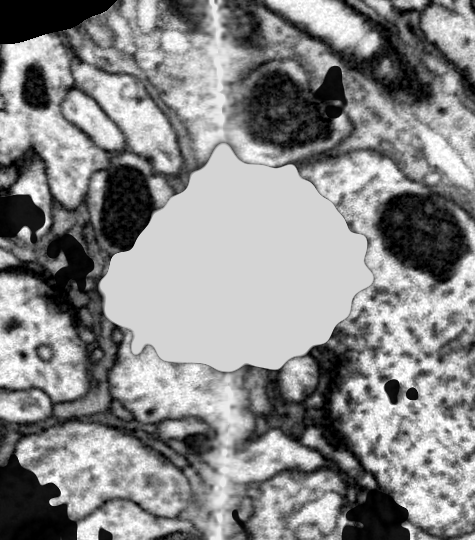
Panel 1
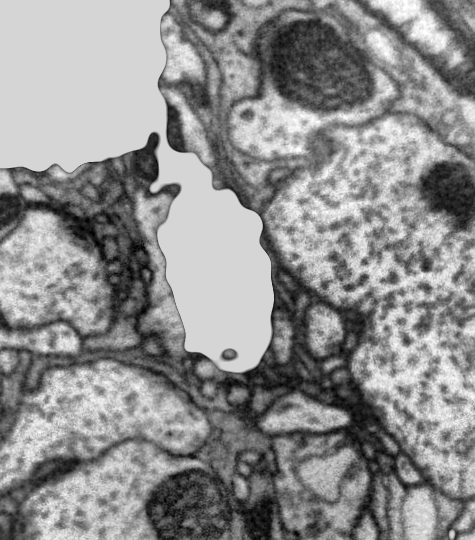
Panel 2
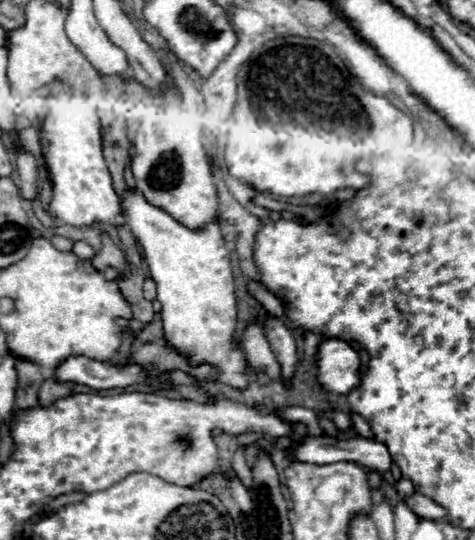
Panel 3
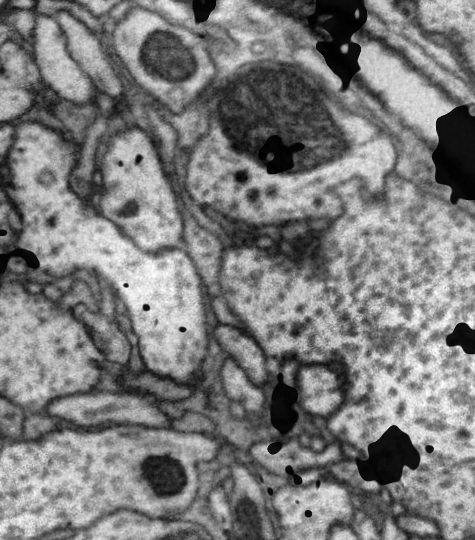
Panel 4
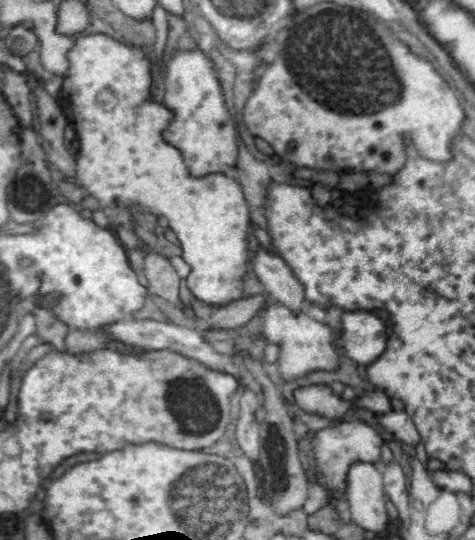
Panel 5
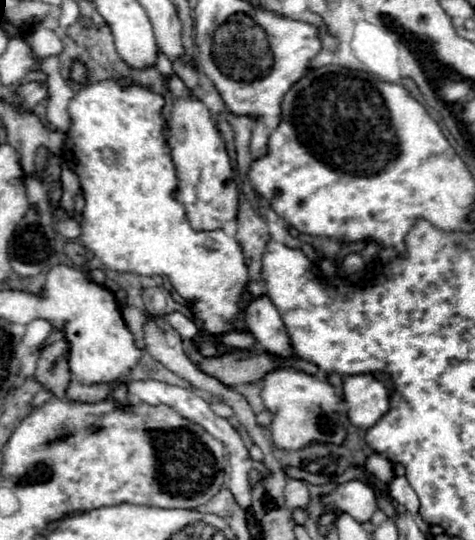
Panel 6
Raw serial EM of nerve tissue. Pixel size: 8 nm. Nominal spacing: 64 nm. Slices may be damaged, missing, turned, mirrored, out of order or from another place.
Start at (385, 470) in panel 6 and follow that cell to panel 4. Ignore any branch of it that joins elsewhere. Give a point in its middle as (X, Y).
(283, 458)

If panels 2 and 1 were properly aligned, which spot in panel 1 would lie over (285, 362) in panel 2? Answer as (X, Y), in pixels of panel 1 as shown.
(262, 406)

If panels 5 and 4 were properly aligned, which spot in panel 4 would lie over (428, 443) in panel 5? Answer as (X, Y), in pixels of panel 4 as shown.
(397, 490)

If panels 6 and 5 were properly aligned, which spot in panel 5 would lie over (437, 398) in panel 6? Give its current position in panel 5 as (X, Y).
(440, 332)

